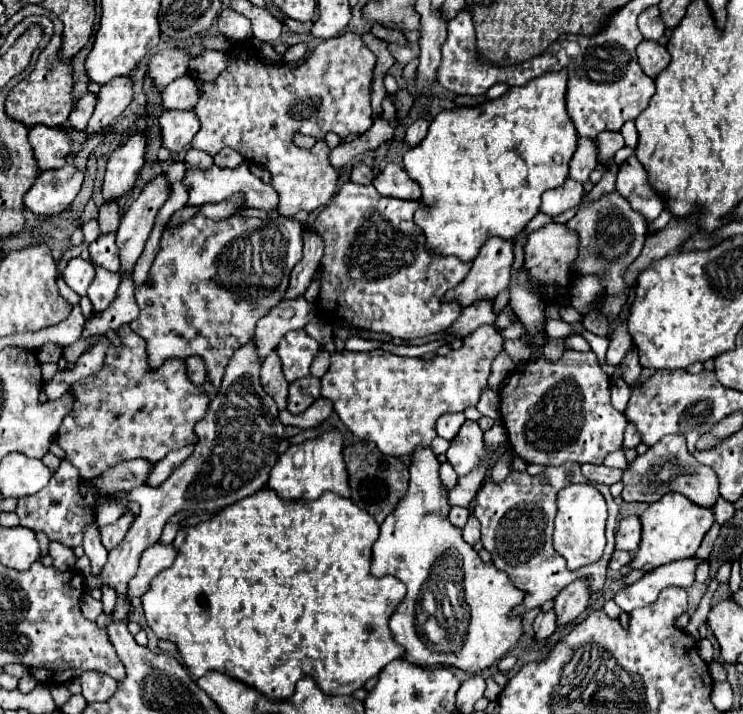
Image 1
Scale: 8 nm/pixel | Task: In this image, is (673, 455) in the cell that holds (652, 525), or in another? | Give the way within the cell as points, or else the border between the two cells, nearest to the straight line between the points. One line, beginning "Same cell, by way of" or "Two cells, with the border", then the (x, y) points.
Two cells, with the border (648, 504), (659, 501), (661, 497), (668, 495), (670, 492), (675, 492), (684, 495), (697, 505), (702, 505), (702, 508), (711, 508), (713, 506)

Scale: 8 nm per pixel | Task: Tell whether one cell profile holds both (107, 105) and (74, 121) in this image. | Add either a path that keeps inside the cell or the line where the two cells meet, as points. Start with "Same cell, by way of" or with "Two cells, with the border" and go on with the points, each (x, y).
Two cells, with the border (84, 130), (87, 128), (89, 119), (92, 115), (92, 110), (95, 110), (96, 102), (98, 101), (98, 94)

